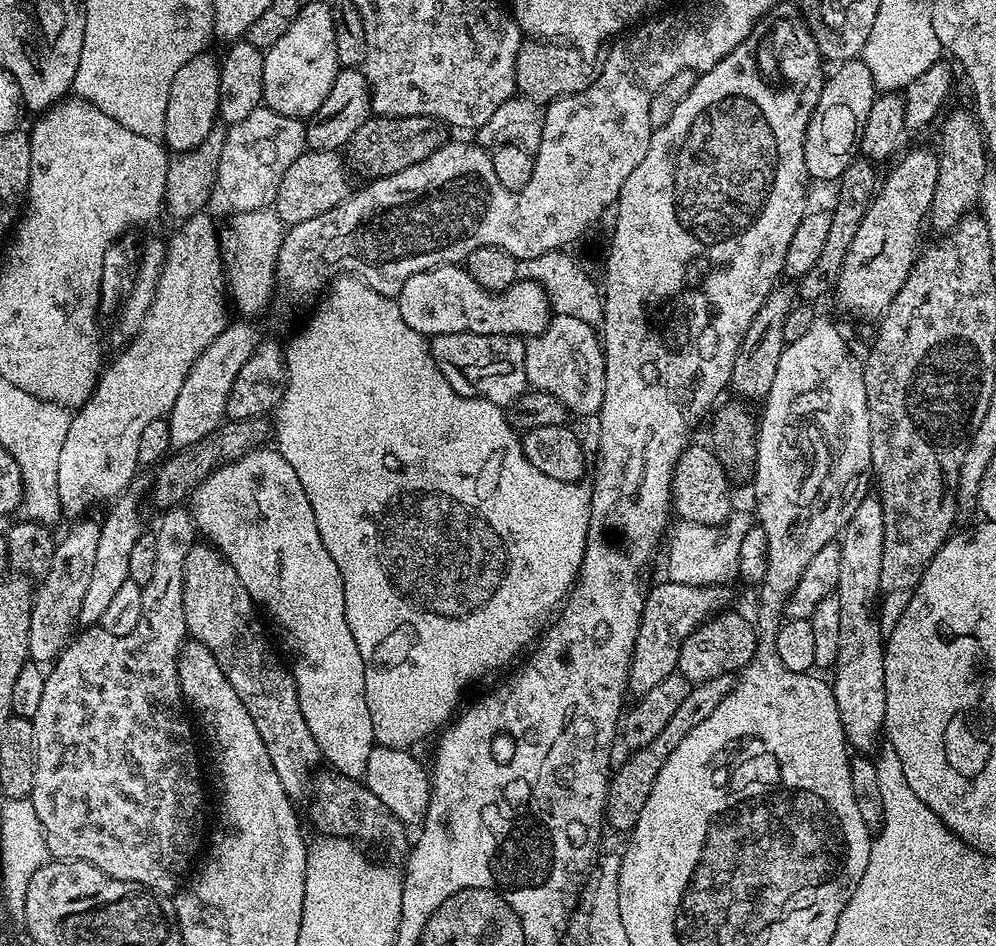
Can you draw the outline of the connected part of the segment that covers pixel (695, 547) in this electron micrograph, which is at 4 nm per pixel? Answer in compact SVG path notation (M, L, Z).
M738 510L732 513L724 524L714 527L688 521L677 523L678 526L671 529L670 537L666 542L666 548L667 544L669 548L668 560L672 563L668 568L669 574L667 575L669 579L673 582L692 586L727 585L732 582L732 579L735 581L739 575L739 549L742 546L743 539L746 538L747 530L753 527L754 524L753 517L750 514L749 516Z

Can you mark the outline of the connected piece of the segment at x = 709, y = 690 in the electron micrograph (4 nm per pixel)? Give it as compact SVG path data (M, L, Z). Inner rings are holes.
M733 673L719 674L716 678L708 681L693 683L689 687L686 698L682 701L682 706L678 706L677 712L666 722L664 729L654 737L654 742L646 742L637 752L631 753L627 757L628 761L620 769L611 773L608 782L608 801L604 803L604 818L609 829L616 832L631 833L632 828L638 822L638 817L642 814L642 806L646 806L646 798L650 798L650 790L654 790L654 782L658 778L658 770L666 762L666 758L694 730L694 726L699 726L701 722L706 722L710 714L714 714L718 702L730 694L730 690L736 684L737 677Z

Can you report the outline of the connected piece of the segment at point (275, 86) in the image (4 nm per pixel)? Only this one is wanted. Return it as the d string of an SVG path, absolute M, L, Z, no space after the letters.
M305 3L290 30L264 52L263 103L278 114L311 118L322 106L334 78L340 72L338 45L334 42L334 18L331 7Z

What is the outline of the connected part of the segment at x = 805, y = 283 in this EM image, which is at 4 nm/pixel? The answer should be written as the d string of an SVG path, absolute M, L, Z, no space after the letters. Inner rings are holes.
M856 158L843 172L838 181L838 198L836 206L831 209L831 222L829 235L826 237L825 247L822 249L821 257L815 268L808 270L806 275L799 277L797 297L803 303L817 303L816 300L828 295L835 289L837 278L840 277L842 262L848 253L850 242L854 240L858 226L865 216L865 210L871 204L873 195L878 186L878 176L876 180L875 165L866 159Z

